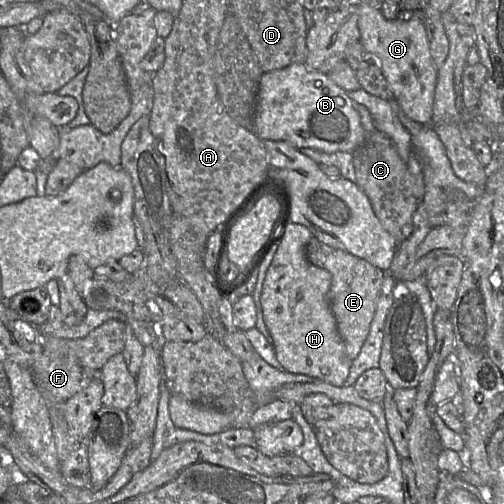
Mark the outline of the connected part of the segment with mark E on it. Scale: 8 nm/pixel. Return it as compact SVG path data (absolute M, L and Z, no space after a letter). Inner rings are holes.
M315 237L309 240L305 253L311 264L327 270L332 276L328 299L337 329L345 344L346 356L353 361L359 355L370 332L385 272L368 261L333 248Z

